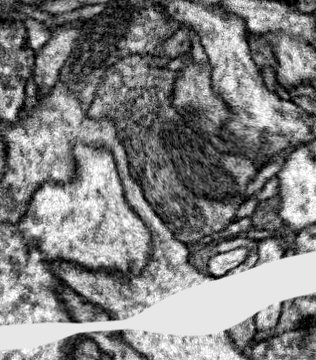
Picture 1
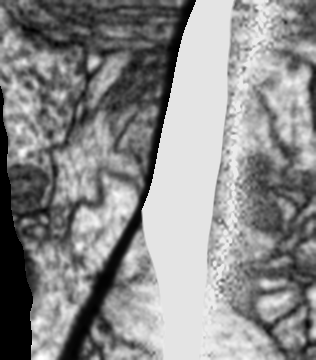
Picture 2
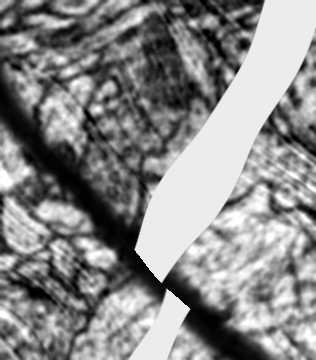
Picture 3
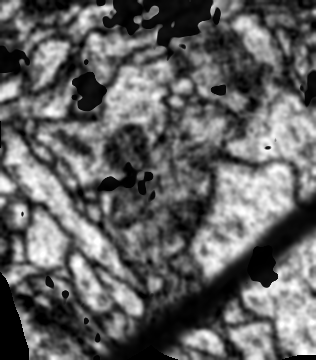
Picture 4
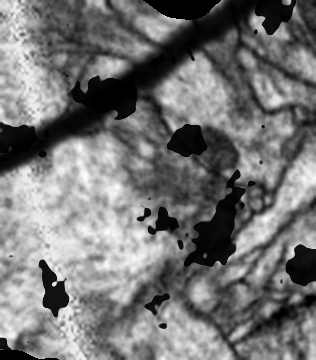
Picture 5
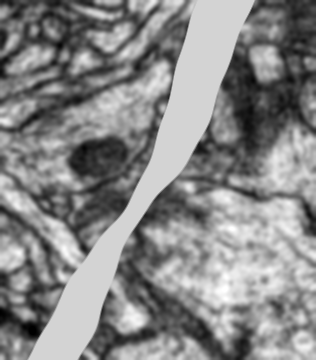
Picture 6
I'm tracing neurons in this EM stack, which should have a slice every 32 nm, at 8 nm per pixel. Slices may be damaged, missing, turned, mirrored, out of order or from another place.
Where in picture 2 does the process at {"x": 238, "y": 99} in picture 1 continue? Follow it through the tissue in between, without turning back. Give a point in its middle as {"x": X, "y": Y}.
{"x": 286, "y": 84}

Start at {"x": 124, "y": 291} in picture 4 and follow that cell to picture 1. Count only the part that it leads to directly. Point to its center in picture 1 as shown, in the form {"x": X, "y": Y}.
{"x": 220, "y": 264}

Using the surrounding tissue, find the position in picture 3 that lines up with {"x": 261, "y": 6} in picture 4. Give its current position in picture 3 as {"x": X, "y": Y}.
{"x": 190, "y": 7}

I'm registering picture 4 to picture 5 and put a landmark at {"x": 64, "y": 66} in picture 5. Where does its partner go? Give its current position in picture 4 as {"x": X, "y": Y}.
{"x": 291, "y": 28}

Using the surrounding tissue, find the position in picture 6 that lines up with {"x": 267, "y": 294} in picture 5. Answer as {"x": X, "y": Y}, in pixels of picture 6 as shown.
{"x": 29, "y": 298}

